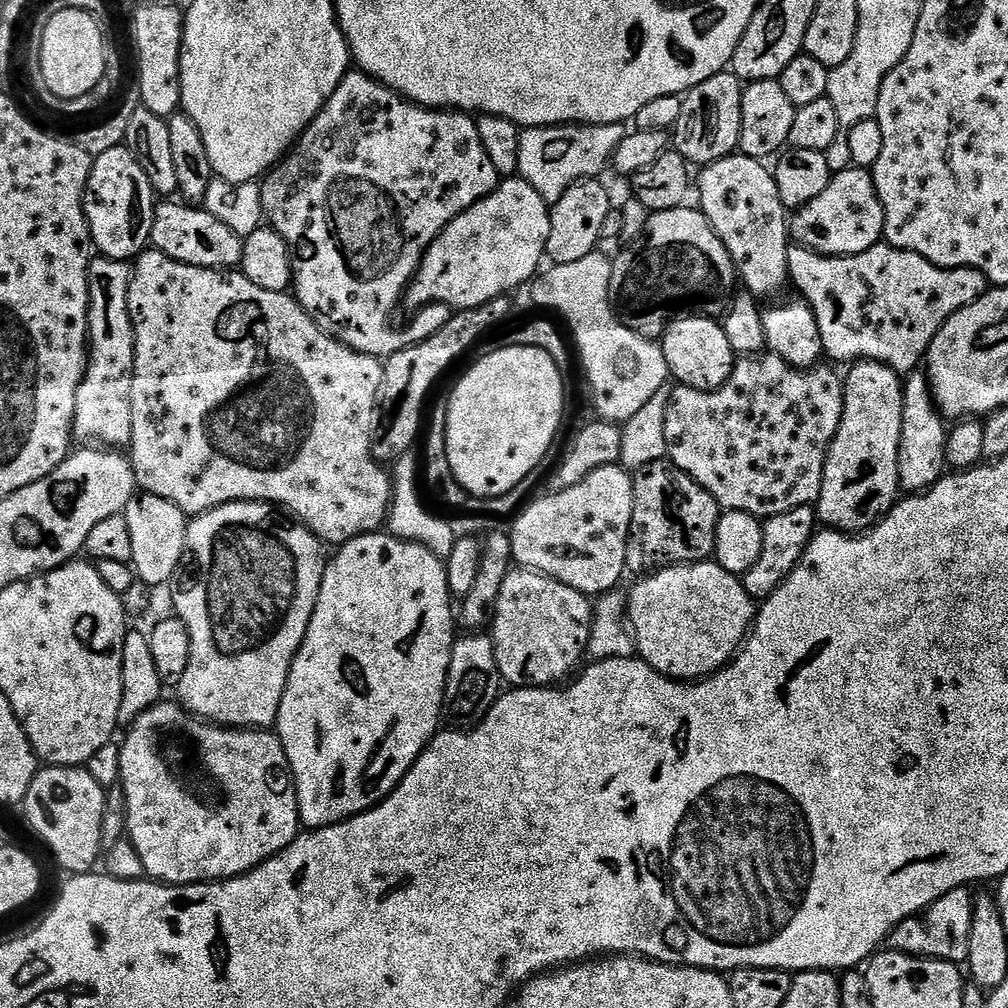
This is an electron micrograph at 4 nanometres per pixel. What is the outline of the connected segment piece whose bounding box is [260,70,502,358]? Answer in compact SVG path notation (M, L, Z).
M350 70L342 78L338 90L330 94L326 106L310 121L287 155L263 177L260 193L267 223L283 238L288 248L289 262L292 264L291 291L297 302L312 315L324 333L334 337L340 344L345 344L347 348L353 348L362 354L387 358L396 352L401 352L403 348L420 344L426 338L438 334L438 330L442 330L442 326L446 326L448 319L454 315L453 309L447 308L445 304L429 304L428 307L419 309L420 320L410 321L405 328L392 328L391 324L392 311L395 310L396 303L399 300L401 303L402 297L407 293L412 277L420 268L420 260L425 250L436 241L438 234L447 224L458 218L458 214L462 214L470 206L490 195L500 184L501 179L498 170L494 170L494 165L490 163L486 150L482 150L482 138L478 138L476 120L469 113L421 108L411 100L399 96L397 92L391 92L385 84L379 84L364 72Z

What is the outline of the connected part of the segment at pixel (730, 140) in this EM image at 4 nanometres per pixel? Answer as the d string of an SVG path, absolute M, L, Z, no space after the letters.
M731 70L714 74L683 97L682 114L674 129L674 148L692 166L713 164L739 149L742 134L742 94L745 85Z

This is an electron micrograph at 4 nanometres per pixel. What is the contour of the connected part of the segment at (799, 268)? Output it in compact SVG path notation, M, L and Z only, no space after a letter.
M887 242L875 244L857 256L821 256L808 248L788 249L788 275L799 295L818 318L824 356L832 360L859 362L873 360L901 374L917 371L942 325L958 310L970 306L989 291L986 277L973 268L939 268L917 252L894 248Z

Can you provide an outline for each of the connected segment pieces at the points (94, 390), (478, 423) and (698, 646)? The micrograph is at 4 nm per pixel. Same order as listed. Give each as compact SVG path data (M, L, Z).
M89 259L88 363L74 402L72 434L77 441L99 442L112 450L123 449L132 442L130 386L134 332L128 314L128 282L131 276L131 267L123 260Z
M512 342L509 348L500 348L497 352L492 352L489 356L484 356L460 381L456 384L456 389L452 392L452 397L448 400L448 413L442 416L444 421L444 437L446 438L446 458L450 462L450 470L454 478L465 488L468 495L473 498L495 498L505 496L530 470L541 467L545 462L544 455L552 448L552 443L556 440L556 431L560 428L560 423L564 420L564 376L561 365L546 354L546 350L538 350L534 346L522 346L519 342Z
M715 562L698 564L674 564L659 572L645 575L626 596L626 623L632 633L635 651L639 659L645 660L670 680L695 682L712 676L732 663L733 656L740 651L745 636L756 618L757 605L746 594L741 577L722 570Z

